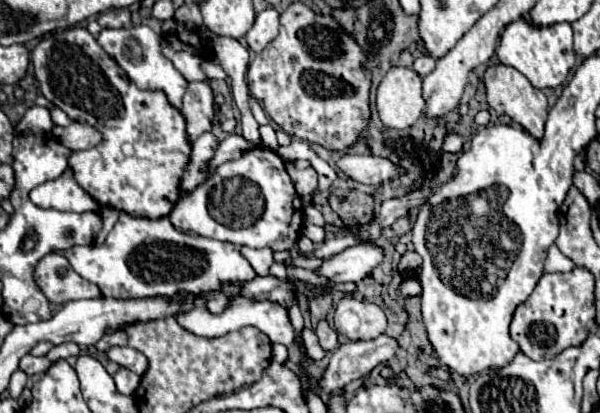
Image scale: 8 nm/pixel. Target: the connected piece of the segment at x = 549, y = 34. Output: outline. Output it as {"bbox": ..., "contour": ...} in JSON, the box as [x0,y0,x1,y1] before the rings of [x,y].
{"bbox":[496,18,576,88],"contour":[[[518,18],[516,22],[508,24],[500,36],[500,46],[496,54],[502,64],[516,68],[522,72],[534,88],[556,88],[560,86],[570,68],[576,64],[576,54],[572,48],[572,28],[570,24],[552,24],[548,28],[532,26],[526,18]]]}

